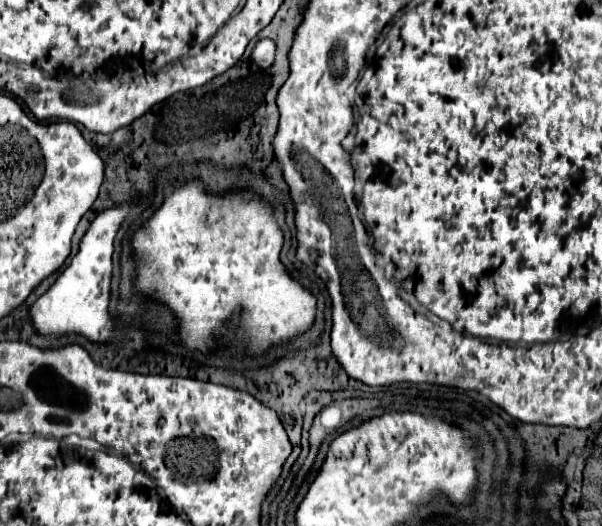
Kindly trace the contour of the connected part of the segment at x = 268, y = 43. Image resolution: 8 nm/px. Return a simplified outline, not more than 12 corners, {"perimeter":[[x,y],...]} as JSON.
{"perimeter":[[260,40],[252,52],[252,60],[260,68],[274,62],[276,42]]}

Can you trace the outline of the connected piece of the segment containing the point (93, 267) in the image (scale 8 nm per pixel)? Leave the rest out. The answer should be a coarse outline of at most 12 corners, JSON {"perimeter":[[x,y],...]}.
{"perimeter":[[128,204],[90,224],[30,310],[40,334],[112,336],[112,240]]}

